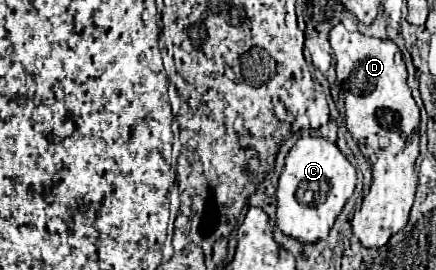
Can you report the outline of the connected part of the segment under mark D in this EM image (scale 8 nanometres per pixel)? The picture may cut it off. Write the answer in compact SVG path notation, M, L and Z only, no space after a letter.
M340 23L330 31L330 45L336 57L338 81L344 87L346 129L368 151L368 157L376 157L372 163L372 185L360 211L354 213L352 229L364 247L382 247L394 233L406 227L414 203L418 185L414 163L420 153L420 109L412 99L406 83L406 63L394 41L366 37L360 31L348 31Z

